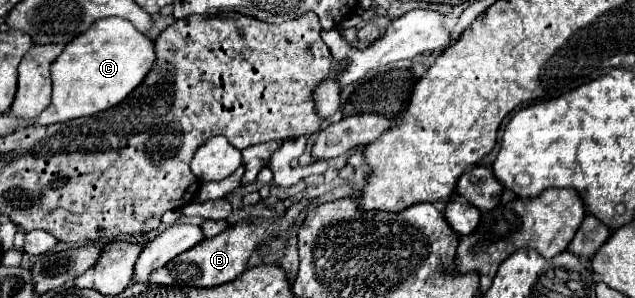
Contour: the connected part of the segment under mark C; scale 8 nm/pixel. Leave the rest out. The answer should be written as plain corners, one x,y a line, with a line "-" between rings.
120,17
100,19
86,33
70,41
52,63
52,103
34,123
62,123
94,115
118,105
134,87
142,83
154,65
154,43
146,39
130,21

